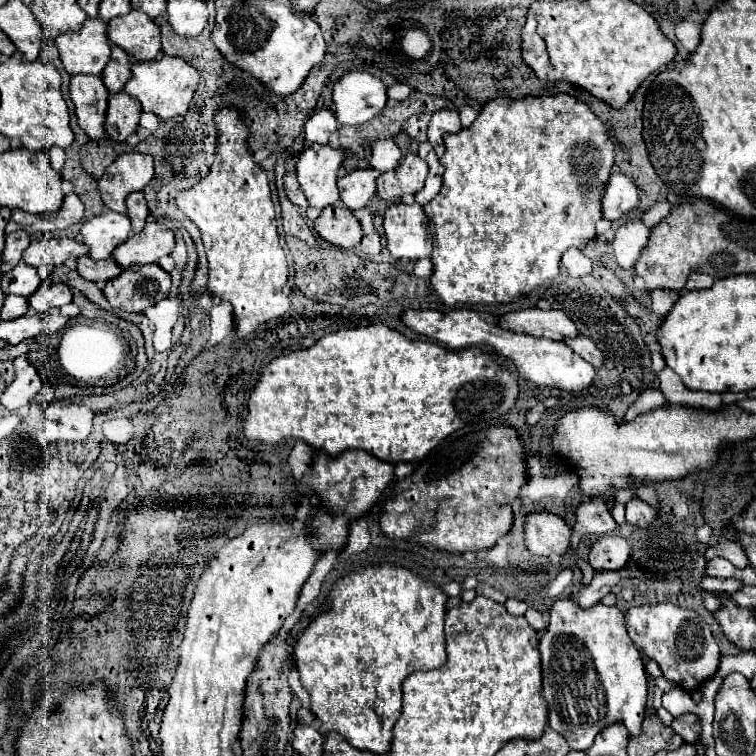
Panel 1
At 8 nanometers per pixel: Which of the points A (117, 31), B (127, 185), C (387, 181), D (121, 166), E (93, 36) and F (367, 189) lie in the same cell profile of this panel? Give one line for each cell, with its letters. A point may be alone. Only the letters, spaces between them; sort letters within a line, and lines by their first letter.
A
B D
C
E
F

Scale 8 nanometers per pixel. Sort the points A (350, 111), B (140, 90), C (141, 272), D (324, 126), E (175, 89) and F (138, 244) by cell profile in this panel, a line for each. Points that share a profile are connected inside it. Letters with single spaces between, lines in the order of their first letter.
A
B E
C
D
F

